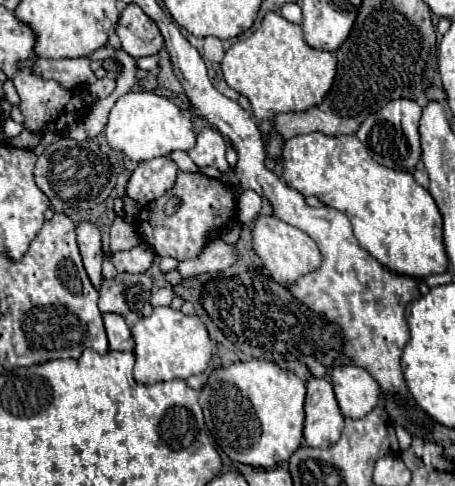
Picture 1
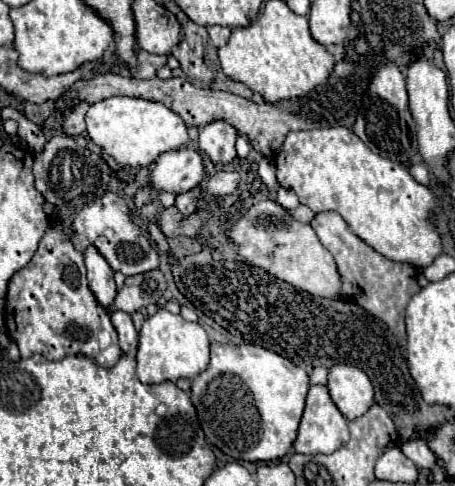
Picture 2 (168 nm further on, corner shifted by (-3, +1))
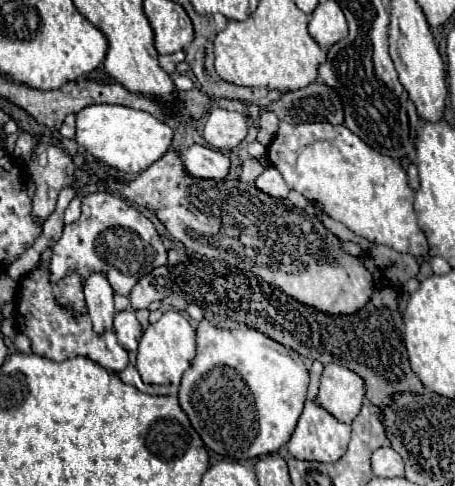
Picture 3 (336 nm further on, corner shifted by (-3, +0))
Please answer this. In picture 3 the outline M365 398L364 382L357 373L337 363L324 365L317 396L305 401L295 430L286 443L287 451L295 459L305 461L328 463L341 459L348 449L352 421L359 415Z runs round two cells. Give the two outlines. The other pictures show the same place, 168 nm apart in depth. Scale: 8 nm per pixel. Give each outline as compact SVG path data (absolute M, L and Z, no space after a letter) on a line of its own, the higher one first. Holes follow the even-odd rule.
M337 363L324 365L315 403L341 423L352 424L365 400L364 382Z
M307 398L303 412L299 417L293 434L291 434L291 438L286 443L286 447L290 455L295 457L295 459L318 461L319 463L334 462L345 455L351 433L352 426L350 424L341 423L331 413L317 405L315 400Z

